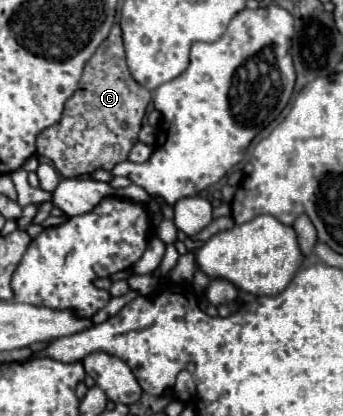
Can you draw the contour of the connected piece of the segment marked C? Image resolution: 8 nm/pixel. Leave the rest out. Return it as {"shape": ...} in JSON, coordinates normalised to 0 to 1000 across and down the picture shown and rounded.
{"shape":[[[335,58],[254,149],[224,221],[190,245],[184,279],[155,303],[108,327],[108,370],[143,380],[178,428],[259,423],[277,409],[324,409],[335,394],[364,389],[376,361],[399,341],[399,322],[440,245],[440,221],[405,207],[364,154],[364,120],[353,67]]]}

